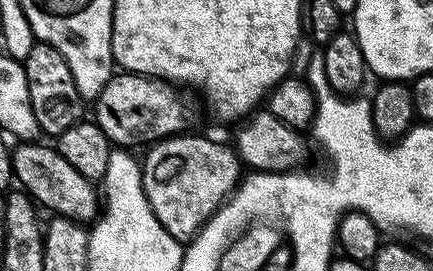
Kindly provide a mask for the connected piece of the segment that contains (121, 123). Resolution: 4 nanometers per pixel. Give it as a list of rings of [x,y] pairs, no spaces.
[[[116,71],[114,76],[109,78],[109,82],[105,82],[105,90],[101,90],[101,94],[93,102],[93,119],[97,126],[101,126],[101,130],[105,130],[105,138],[109,138],[112,145],[118,146],[123,150],[135,150],[138,144],[147,146],[152,141],[166,140],[168,136],[178,136],[186,133],[199,120],[199,104],[200,101],[193,97],[187,96],[183,100],[183,96],[170,80],[156,80],[150,76],[142,76],[139,72]]]

